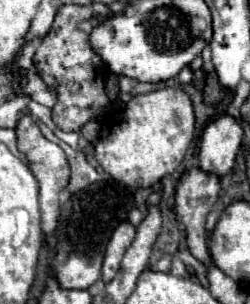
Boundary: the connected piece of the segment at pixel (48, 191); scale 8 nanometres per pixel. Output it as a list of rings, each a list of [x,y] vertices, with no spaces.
[[[24,116],[18,120],[18,126],[16,126],[16,132],[18,132],[18,148],[22,152],[26,152],[28,156],[28,162],[30,162],[30,168],[40,184],[40,210],[42,210],[42,230],[46,234],[46,240],[50,246],[56,244],[56,238],[54,238],[54,230],[56,230],[56,222],[58,222],[58,214],[60,214],[60,206],[58,206],[58,194],[60,190],[68,184],[68,160],[62,152],[62,148],[54,142],[48,142],[38,126],[36,126],[36,120],[32,116]]]

